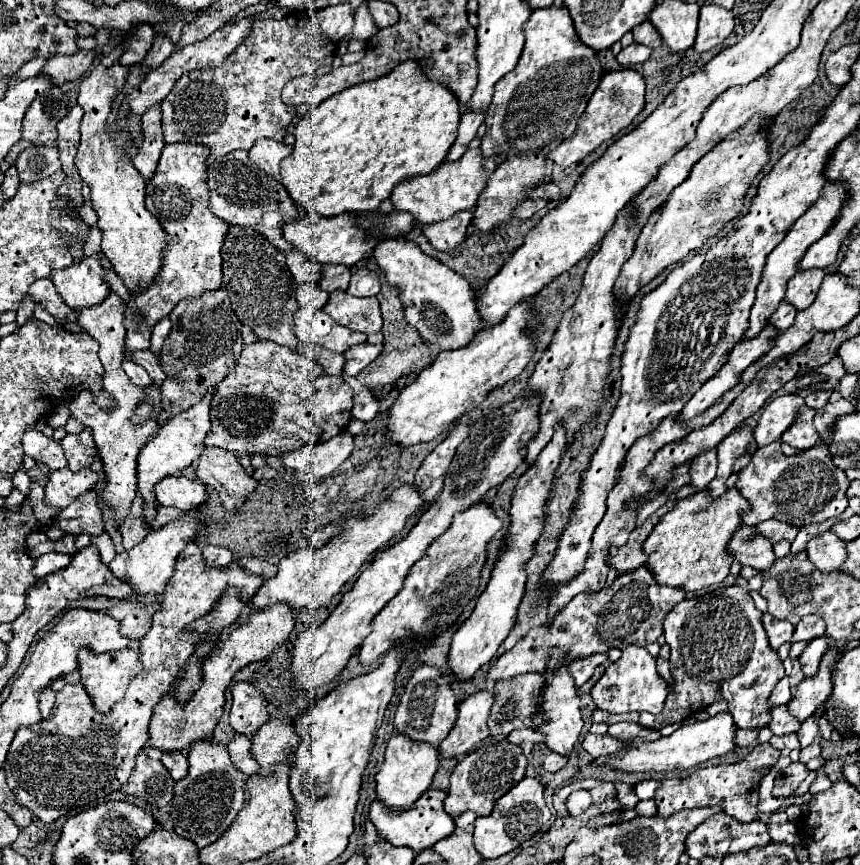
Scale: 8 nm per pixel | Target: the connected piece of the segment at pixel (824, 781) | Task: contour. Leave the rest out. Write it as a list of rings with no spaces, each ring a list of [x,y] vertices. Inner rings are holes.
[[[819,769],[819,771],[817,771],[817,777],[815,777],[815,781],[811,783],[811,789],[809,789],[809,793],[811,793],[811,795],[823,793],[823,791],[827,791],[831,785],[833,785],[833,783],[831,783],[831,779],[825,775],[825,771],[823,771],[823,769]]]

